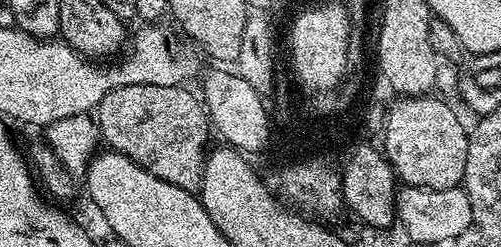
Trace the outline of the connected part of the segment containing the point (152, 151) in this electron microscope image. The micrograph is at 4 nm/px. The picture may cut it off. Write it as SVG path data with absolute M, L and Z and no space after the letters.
M125 85L113 89L99 103L97 124L102 142L110 150L129 157L153 177L195 193L202 188L203 167L209 154L209 116L200 96L185 88Z

